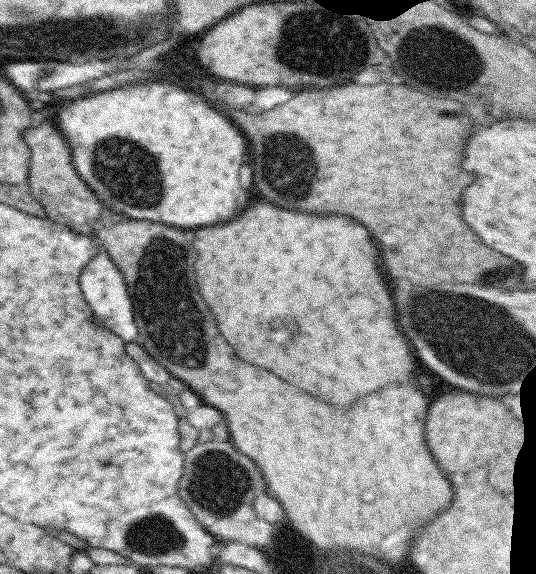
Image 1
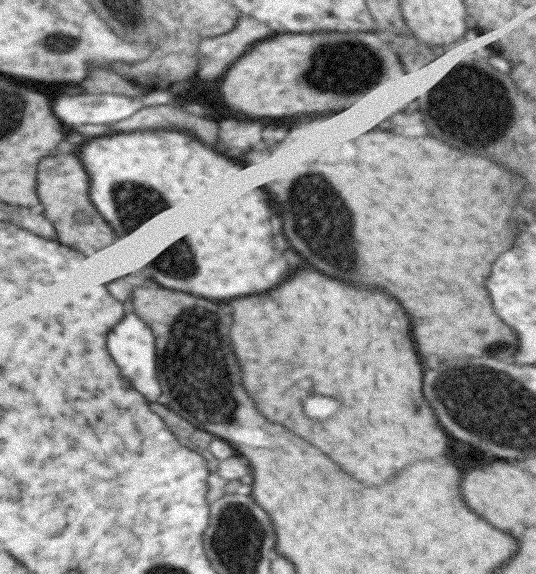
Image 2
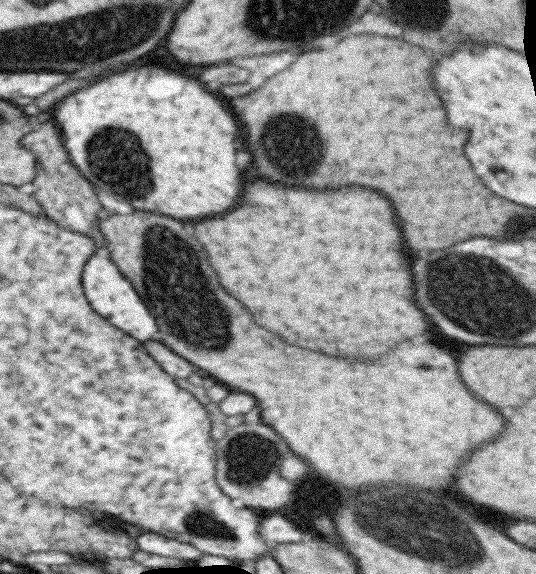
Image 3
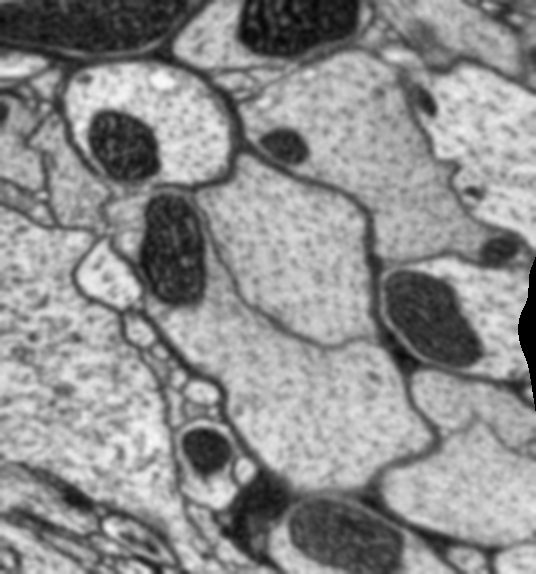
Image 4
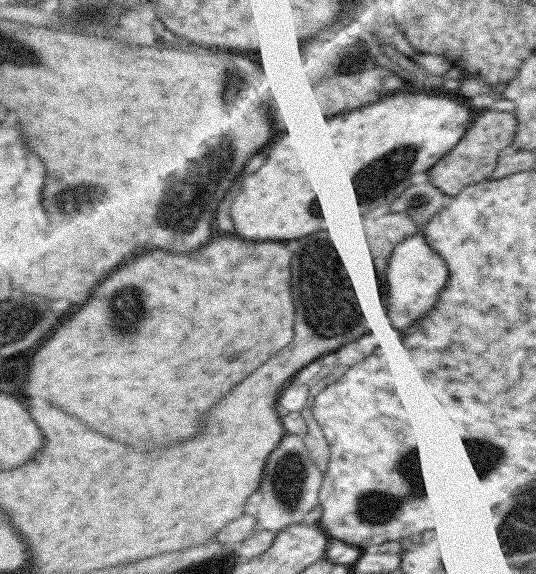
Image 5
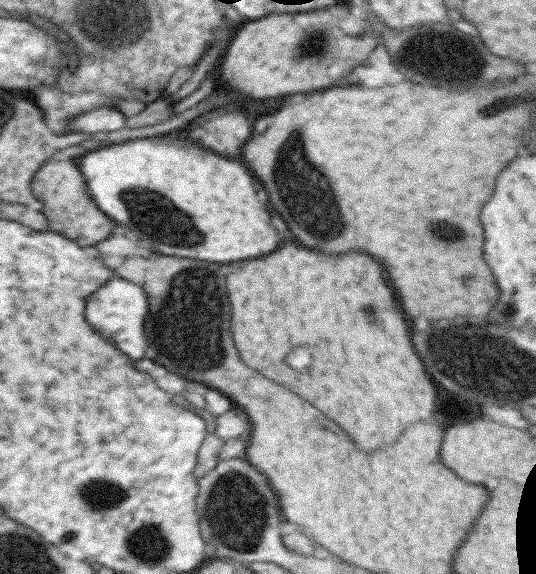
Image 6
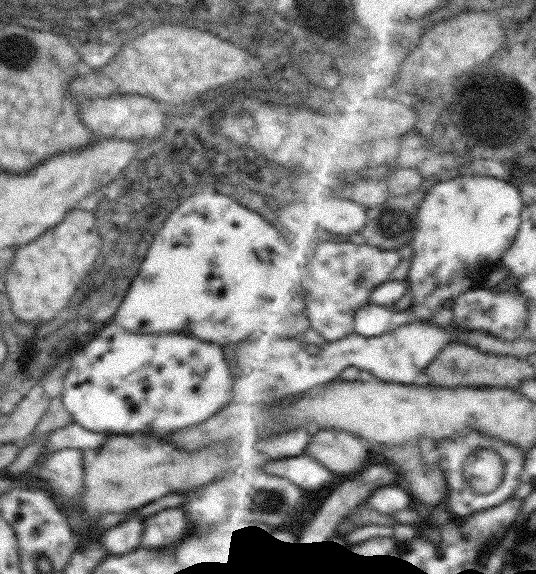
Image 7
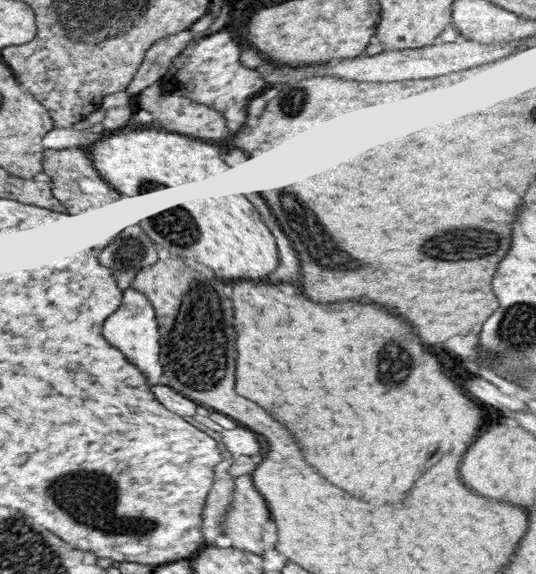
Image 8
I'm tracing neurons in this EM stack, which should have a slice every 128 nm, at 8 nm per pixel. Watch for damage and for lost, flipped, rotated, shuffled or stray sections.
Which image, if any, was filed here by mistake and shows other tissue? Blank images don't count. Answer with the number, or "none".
7

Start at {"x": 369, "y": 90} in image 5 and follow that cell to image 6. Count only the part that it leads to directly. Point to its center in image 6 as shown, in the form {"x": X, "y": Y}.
{"x": 225, "y": 131}

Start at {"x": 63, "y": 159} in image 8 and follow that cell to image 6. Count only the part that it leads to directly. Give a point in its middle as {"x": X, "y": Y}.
{"x": 58, "y": 186}

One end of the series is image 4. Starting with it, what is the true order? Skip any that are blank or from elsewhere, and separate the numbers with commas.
4, 3, 1, 2, 6, 5, 8

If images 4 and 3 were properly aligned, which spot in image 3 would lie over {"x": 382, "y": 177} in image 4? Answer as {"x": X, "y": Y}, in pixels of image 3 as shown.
{"x": 400, "y": 155}

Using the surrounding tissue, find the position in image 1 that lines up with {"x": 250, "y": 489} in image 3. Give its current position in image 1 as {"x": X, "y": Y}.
{"x": 216, "y": 509}

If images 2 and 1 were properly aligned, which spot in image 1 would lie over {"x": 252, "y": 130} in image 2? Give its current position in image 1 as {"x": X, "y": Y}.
{"x": 239, "y": 95}

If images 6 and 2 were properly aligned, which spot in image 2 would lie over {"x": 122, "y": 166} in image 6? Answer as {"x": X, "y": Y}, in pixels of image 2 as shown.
{"x": 120, "y": 165}

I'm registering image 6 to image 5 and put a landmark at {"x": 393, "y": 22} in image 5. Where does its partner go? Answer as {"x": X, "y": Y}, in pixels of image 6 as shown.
{"x": 173, "y": 75}

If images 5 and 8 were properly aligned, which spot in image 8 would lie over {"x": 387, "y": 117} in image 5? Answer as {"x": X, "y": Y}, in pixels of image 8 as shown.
{"x": 159, "y": 140}

